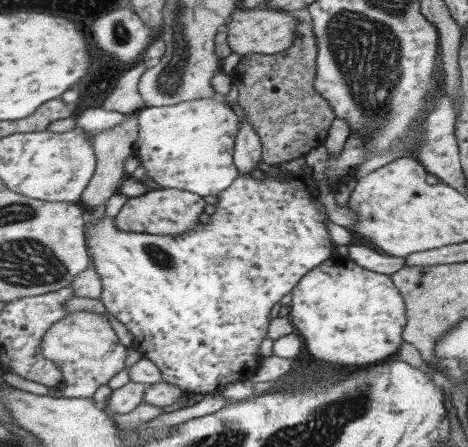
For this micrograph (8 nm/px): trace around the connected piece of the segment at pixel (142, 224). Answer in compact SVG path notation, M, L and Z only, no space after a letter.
M149 189L146 195L130 197L114 218L116 227L126 232L150 232L156 235L176 235L193 230L200 225L200 215L206 209L201 195L182 189Z

